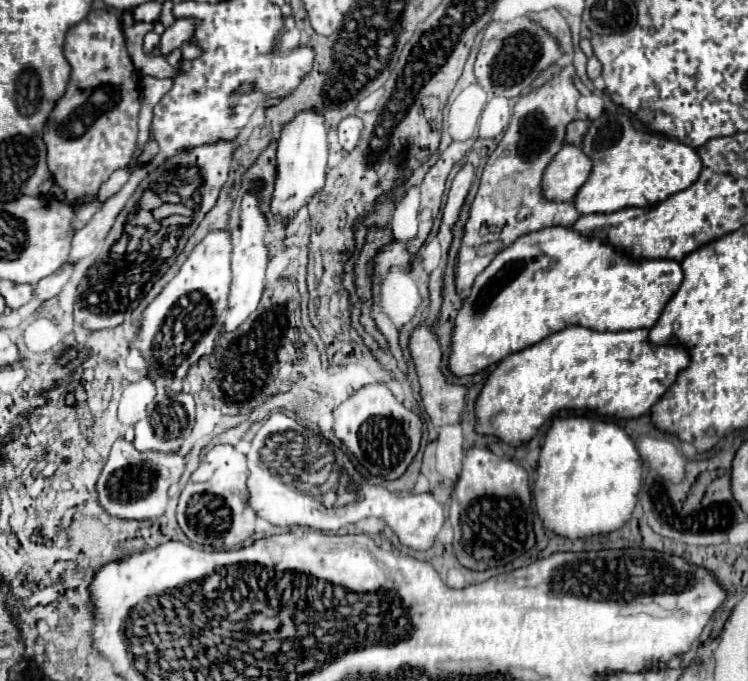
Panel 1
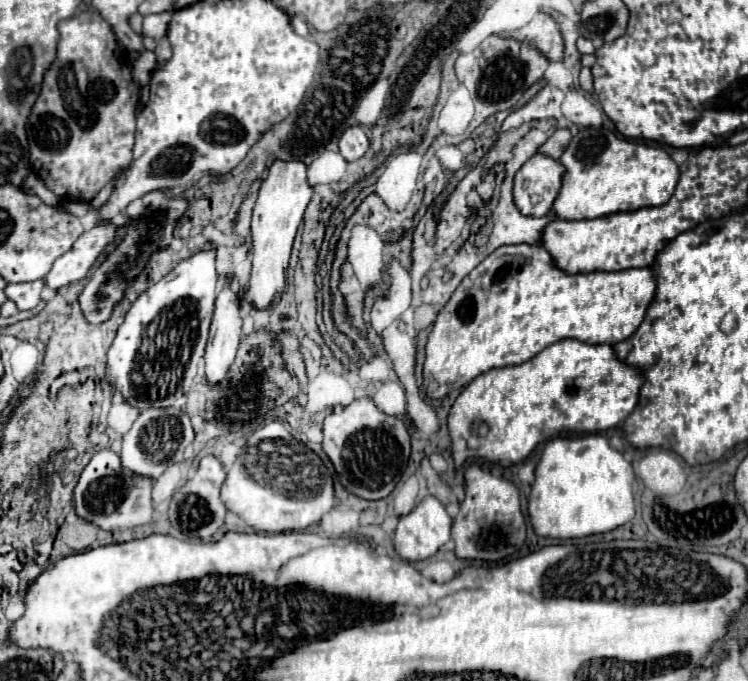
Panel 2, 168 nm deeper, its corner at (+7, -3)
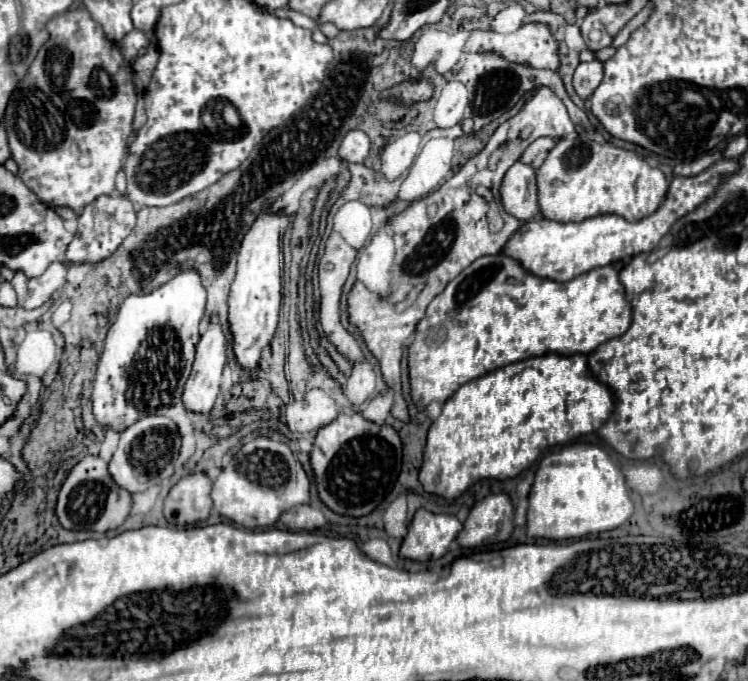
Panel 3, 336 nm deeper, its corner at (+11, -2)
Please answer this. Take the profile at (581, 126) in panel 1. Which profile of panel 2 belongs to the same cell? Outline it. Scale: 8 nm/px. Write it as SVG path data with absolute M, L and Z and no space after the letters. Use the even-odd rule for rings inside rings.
M559 128L557 132L553 132L553 134L549 136L549 140L539 148L539 152L545 154L545 156L549 156L549 158L559 160L559 156L561 156L563 150L567 148L569 140L571 140L571 132L569 132L567 128Z

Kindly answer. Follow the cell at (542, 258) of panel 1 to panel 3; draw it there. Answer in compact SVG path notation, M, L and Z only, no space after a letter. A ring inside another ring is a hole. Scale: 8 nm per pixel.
M505 253L483 255L461 271L441 295L437 295L427 315L417 323L417 333L409 345L409 381L411 399L419 407L427 407L431 401L447 401L461 385L477 379L499 367L545 355L549 351L561 355L585 353L589 355L601 343L621 337L633 321L633 307L625 297L619 269L613 265L593 269L567 283L551 281L529 273L519 261Z

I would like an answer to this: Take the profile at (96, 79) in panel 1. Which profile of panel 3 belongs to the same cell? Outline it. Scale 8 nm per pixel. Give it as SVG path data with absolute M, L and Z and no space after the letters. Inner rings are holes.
M73 9L53 17L47 23L47 31L51 33L49 41L37 53L27 77L13 91L7 105L9 147L19 165L21 181L45 205L83 211L99 195L111 195L115 191L115 177L127 155L127 139L133 133L137 93L131 65L123 59L119 47L105 37L103 27L91 19L87 9Z

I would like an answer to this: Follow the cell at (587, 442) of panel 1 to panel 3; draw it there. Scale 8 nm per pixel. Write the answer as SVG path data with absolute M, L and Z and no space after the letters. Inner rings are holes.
M575 443L553 449L539 461L529 493L527 537L579 539L583 535L611 531L633 513L629 489L621 469L605 448L593 443Z

